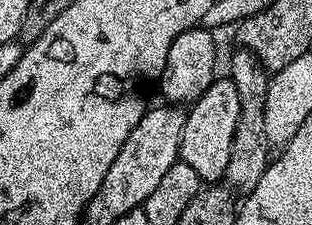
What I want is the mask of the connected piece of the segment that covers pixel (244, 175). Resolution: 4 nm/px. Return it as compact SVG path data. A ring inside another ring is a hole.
M237 48L233 59L229 62L227 74L232 78L239 92L239 120L235 124L235 138L231 140L231 160L227 164L224 181L230 187L233 185L251 188L265 175L265 167L271 160L271 150L266 143L263 128L263 112L265 111L265 97L269 91L270 75L262 66L261 60L247 48Z

